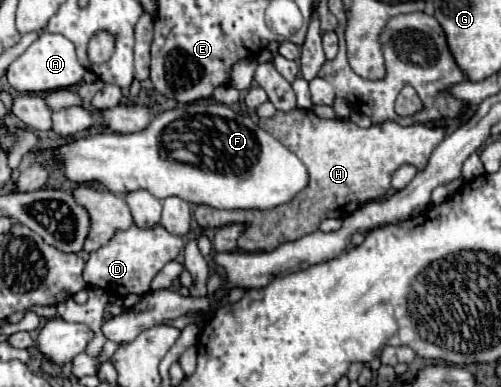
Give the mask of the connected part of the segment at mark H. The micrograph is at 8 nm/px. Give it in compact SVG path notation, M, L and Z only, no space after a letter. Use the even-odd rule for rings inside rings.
M299 108L291 112L277 112L271 118L261 118L259 126L275 136L307 166L309 184L291 202L271 210L215 210L211 206L197 206L195 220L201 228L221 228L233 222L249 222L249 232L239 238L239 248L245 252L271 252L287 240L297 240L319 230L319 222L325 218L345 218L359 204L387 196L393 172L403 164L413 164L423 170L429 154L445 134L443 128L425 124L403 128L393 120L371 128L359 128L349 120L325 120L311 110Z

